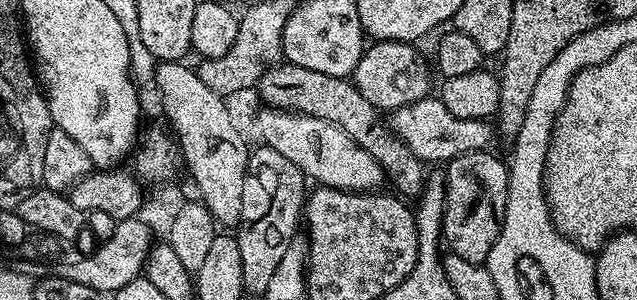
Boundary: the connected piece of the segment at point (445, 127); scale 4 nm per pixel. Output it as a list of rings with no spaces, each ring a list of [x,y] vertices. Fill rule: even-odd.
[[[440,97],[421,99],[407,107],[401,107],[392,112],[391,130],[415,153],[415,157],[422,164],[448,164],[449,160],[459,157],[463,153],[484,151],[490,146],[489,142],[495,139],[495,131],[486,120],[455,117],[455,113],[447,110]]]

